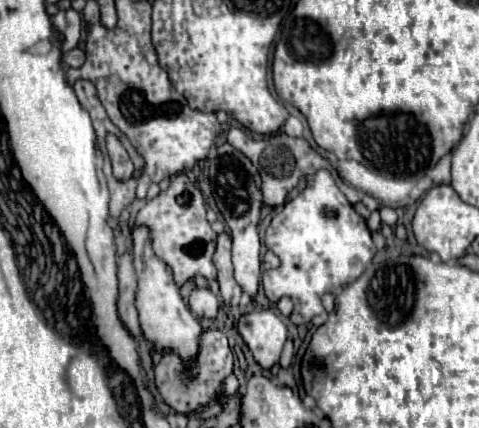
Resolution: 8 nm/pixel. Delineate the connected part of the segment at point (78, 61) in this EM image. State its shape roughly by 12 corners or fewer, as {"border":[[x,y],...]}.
{"border":[[78,48],[62,54],[64,66],[80,68],[84,52]]}

